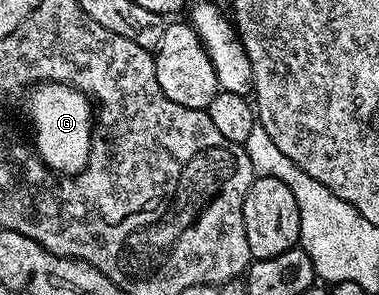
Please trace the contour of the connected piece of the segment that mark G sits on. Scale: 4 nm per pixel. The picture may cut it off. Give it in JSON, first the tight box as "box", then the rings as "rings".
{"box":[27,81,93,175],"rings":[[[60,81],[36,84],[27,95],[27,113],[31,116],[32,127],[35,128],[35,141],[33,140],[35,152],[56,175],[80,173],[89,163],[91,150],[93,128],[91,98],[72,85],[63,85]]]}

